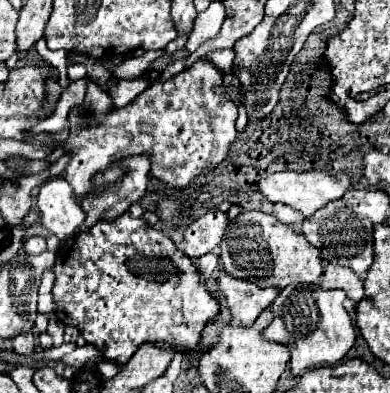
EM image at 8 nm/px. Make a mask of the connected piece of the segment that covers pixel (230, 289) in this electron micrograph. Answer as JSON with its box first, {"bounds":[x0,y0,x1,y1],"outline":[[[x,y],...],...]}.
{"bounds":[215,270,279,326],"outline":[[[221,270],[215,286],[225,296],[227,308],[231,310],[235,322],[239,322],[241,326],[251,326],[257,320],[259,312],[269,308],[279,294],[277,288],[263,290],[249,280],[229,276],[225,270]]]}

